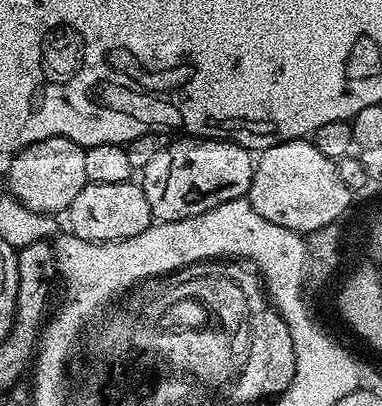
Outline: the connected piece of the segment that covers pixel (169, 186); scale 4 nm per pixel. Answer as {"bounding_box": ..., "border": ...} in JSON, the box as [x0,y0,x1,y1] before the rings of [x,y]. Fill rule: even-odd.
{"bounding_box":[139,136,255,222],"border":[[[181,136],[178,139],[166,144],[139,174],[139,185],[157,222],[187,220],[248,195],[255,165],[250,151],[234,142],[215,138]]]}

